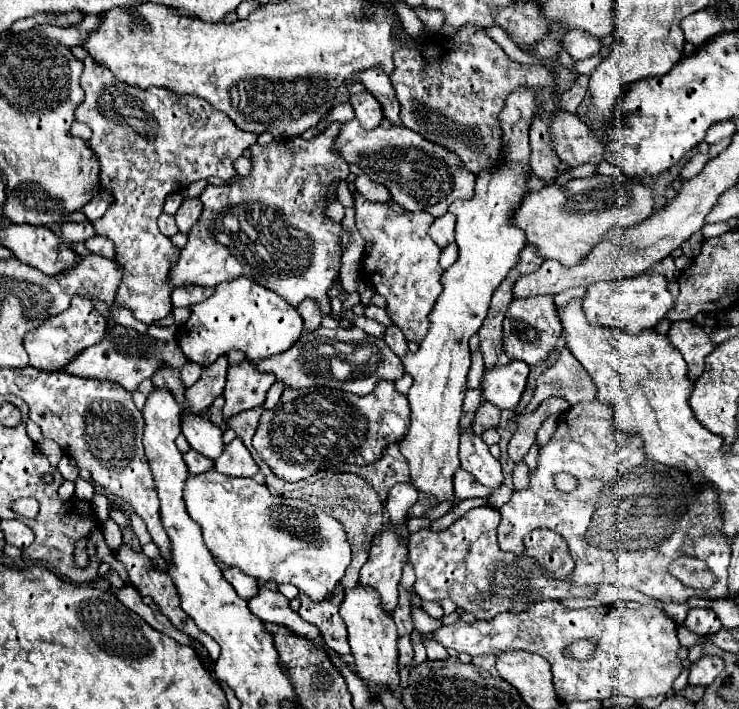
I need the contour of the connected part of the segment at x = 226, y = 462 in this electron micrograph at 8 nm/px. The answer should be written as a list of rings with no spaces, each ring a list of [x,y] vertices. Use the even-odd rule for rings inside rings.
[[[239,437],[225,445],[221,457],[215,461],[215,469],[231,477],[253,477],[259,471],[257,463],[253,461],[251,453],[247,451]]]

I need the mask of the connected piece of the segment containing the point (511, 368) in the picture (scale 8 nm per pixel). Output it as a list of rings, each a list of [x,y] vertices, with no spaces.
[[[523,361],[485,367],[481,377],[481,391],[485,399],[495,407],[515,409],[525,389],[527,375],[529,367]]]

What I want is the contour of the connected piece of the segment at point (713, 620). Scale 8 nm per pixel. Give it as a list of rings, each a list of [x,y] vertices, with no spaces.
[[[691,609],[685,619],[685,627],[697,635],[711,635],[717,633],[723,625],[711,609]]]

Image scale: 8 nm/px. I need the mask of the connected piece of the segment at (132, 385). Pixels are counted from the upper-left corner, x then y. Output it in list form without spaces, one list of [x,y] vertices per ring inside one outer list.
[[[115,325],[113,329],[107,329],[107,335],[101,343],[85,349],[71,361],[67,367],[67,373],[77,377],[89,377],[89,379],[107,379],[119,383],[127,391],[135,391],[143,379],[149,379],[159,367],[171,365],[181,369],[185,365],[185,355],[181,353],[179,345],[175,341],[157,341],[149,335],[139,335],[135,329],[127,329],[121,325]]]

